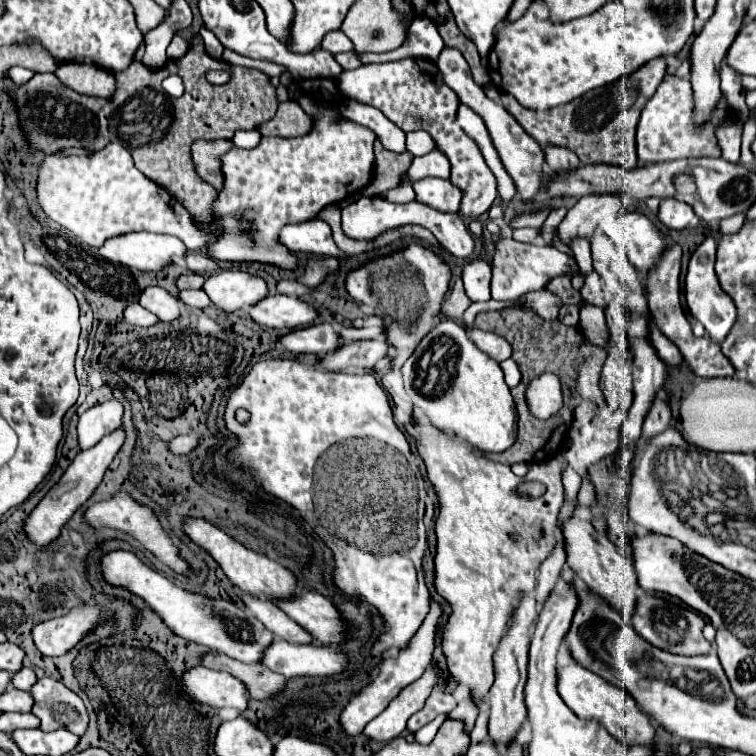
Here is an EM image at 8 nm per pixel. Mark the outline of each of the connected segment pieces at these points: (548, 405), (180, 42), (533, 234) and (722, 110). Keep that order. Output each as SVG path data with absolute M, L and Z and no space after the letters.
M540 375L536 377L526 391L528 407L538 419L552 417L562 407L562 389L560 379L556 375Z
M174 35L172 43L168 45L166 55L168 55L168 59L180 59L180 55L184 55L186 49L188 49L188 43L180 35Z
M516 229L513 231L513 238L523 243L544 246L544 240L539 230L536 229Z
M666 75L660 83L656 95L646 103L644 113L640 115L638 131L636 131L636 147L638 159L642 163L660 163L660 161L674 161L682 157L720 157L720 145L716 139L716 129L734 119L736 111L728 105L724 95L716 103L710 113L710 119L702 125L694 123L694 91L690 77L676 77Z

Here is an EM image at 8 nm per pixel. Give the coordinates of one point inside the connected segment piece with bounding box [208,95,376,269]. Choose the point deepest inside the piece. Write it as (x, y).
(281, 181)

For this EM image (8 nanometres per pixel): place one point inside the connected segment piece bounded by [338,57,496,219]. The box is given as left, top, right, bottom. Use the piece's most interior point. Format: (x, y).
(410, 93)

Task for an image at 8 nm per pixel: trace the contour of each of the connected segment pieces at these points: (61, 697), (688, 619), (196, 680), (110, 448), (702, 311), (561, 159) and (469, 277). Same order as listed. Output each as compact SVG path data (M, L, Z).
M42 677L30 689L34 697L32 713L42 721L40 729L68 729L74 735L84 735L88 729L88 711L84 701L56 679Z
M644 597L638 599L636 605L636 615L632 617L632 629L646 639L648 643L652 643L654 647L660 647L662 651L674 653L674 655L708 655L710 653L710 643L704 639L702 635L702 627L704 627L704 617L698 613L672 613L674 605L668 603L662 597Z
M194 667L182 675L182 689L200 705L210 707L236 707L246 711L248 689L246 685L226 671L214 671L206 667Z
M118 427L118 429L114 429L112 433L104 435L94 447L90 447L90 449L86 449L86 451L82 451L82 453L76 455L74 463L66 469L66 473L62 475L60 483L56 483L56 485L46 493L46 497L38 503L38 507L36 507L36 509L30 513L30 517L26 519L26 527L24 527L24 529L26 529L28 537L30 537L34 543L44 545L44 543L50 543L52 539L56 539L56 535L60 533L60 527L64 527L64 521L68 521L68 519L74 515L74 511L76 511L82 503L86 503L86 501L90 499L90 495L94 493L94 489L100 485L100 481L102 481L102 477L104 477L108 465L112 463L114 455L116 455L118 449L122 447L124 439L126 439L126 433L124 433L122 427Z
M708 237L692 255L690 265L688 265L688 275L686 275L686 303L696 321L704 325L704 329L710 333L712 339L722 343L736 323L736 305L730 299L730 295L724 293L720 287L720 281L714 271L714 261L716 261L716 241Z
M544 147L548 173L566 173L580 167L578 157L564 147Z
M470 261L462 269L462 279L464 279L464 289L470 301L488 301L490 299L490 283L476 277L476 261Z

